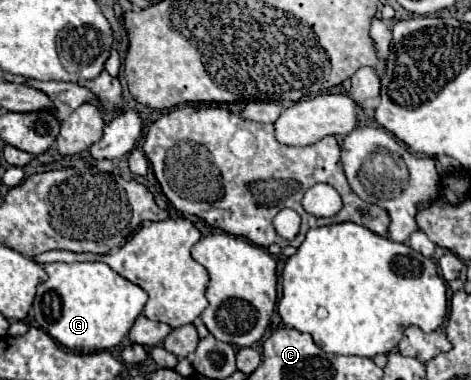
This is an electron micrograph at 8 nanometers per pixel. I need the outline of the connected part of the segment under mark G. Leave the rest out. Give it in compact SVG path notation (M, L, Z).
M104 262L44 264L48 280L38 286L34 300L34 320L58 344L72 352L92 354L118 346L144 310L148 294L140 286L116 274Z

